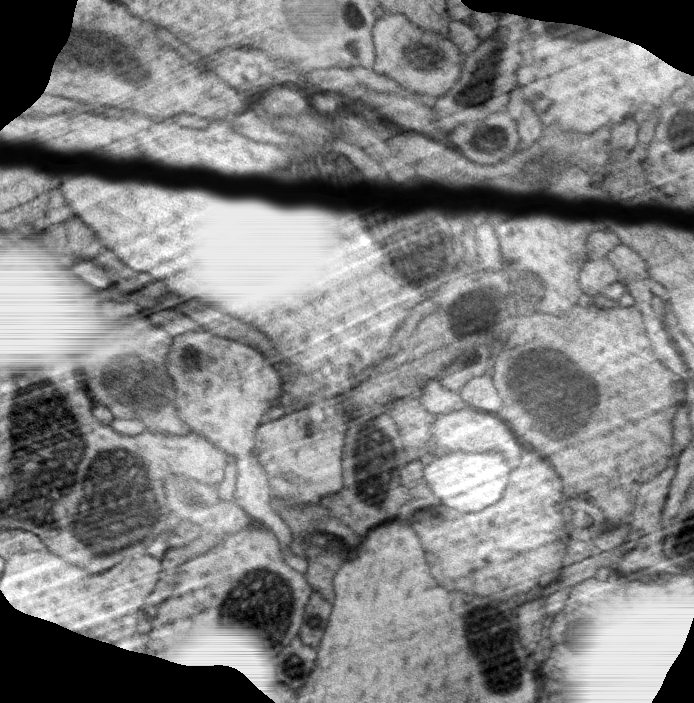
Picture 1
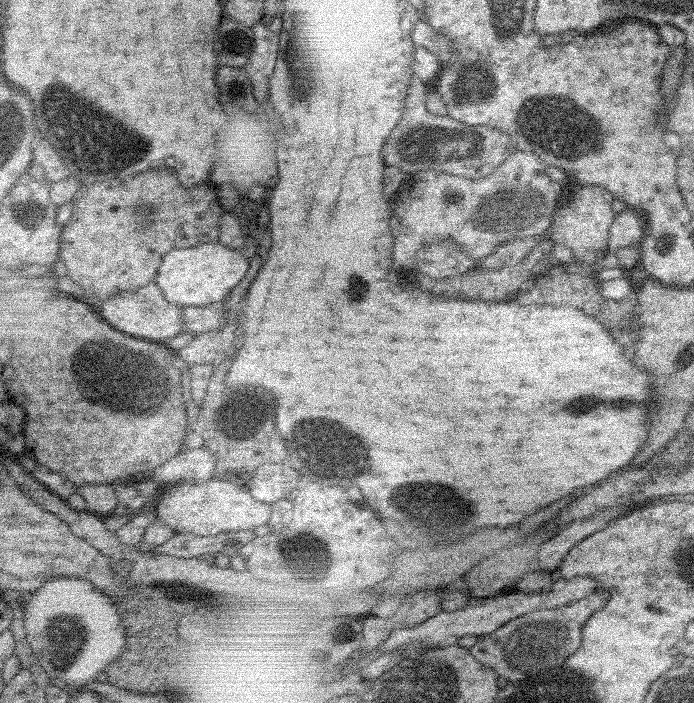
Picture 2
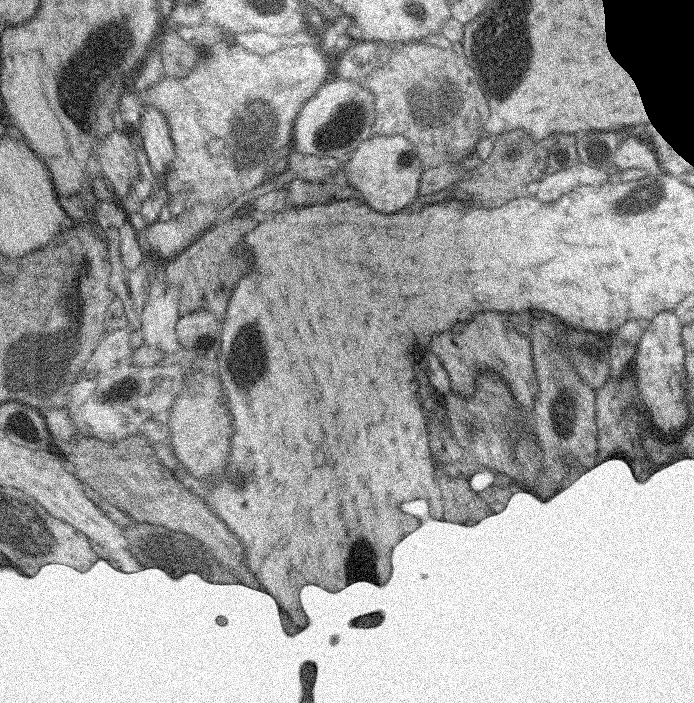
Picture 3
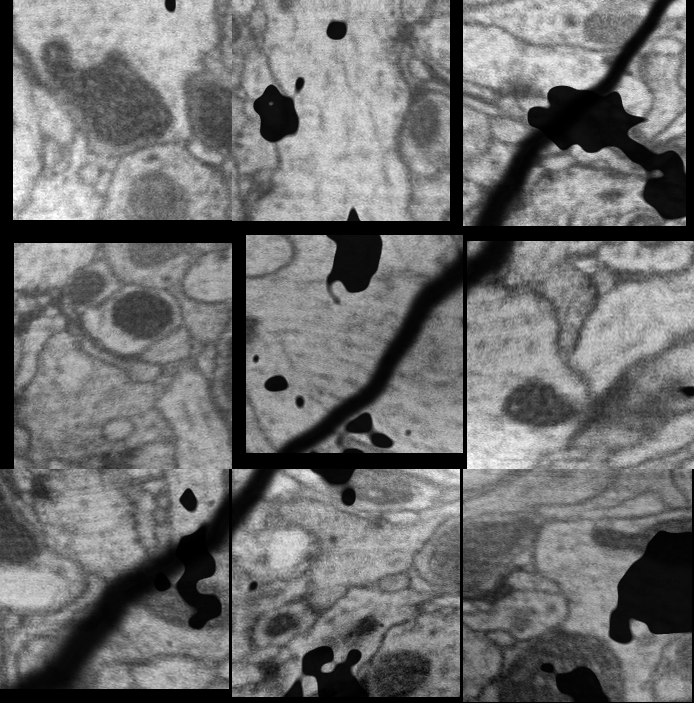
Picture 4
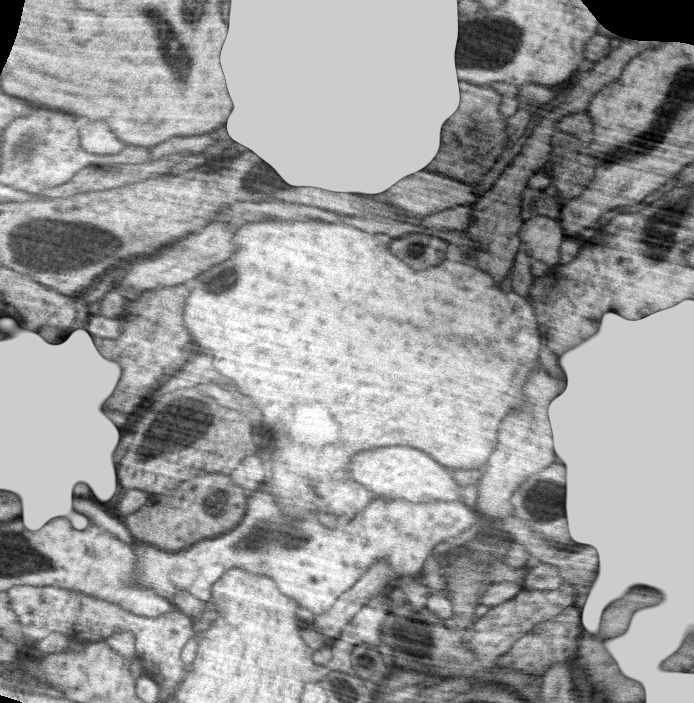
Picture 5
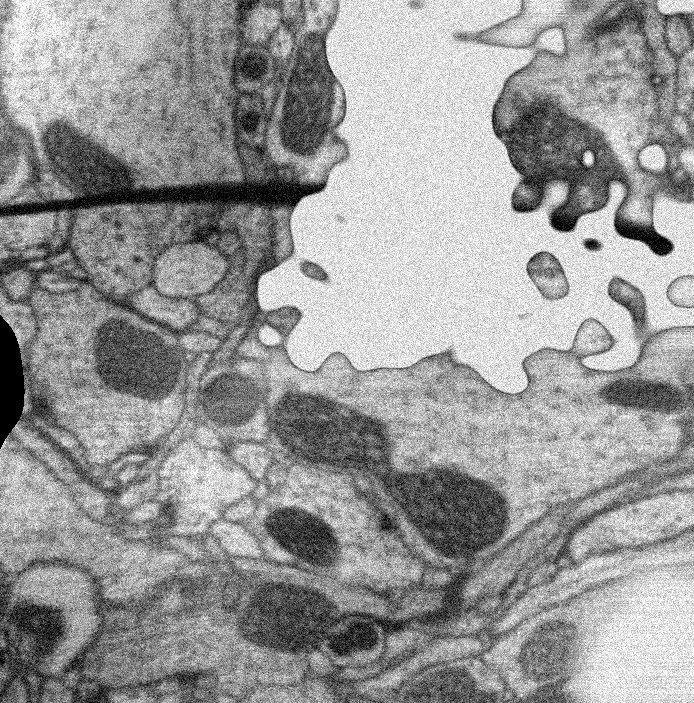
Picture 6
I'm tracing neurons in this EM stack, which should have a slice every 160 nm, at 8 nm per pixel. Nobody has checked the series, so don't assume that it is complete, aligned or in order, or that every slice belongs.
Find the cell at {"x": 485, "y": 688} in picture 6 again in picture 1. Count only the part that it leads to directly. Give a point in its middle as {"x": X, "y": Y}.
{"x": 425, "y": 63}

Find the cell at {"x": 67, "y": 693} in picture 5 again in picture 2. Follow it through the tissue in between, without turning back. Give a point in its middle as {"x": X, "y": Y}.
{"x": 595, "y": 108}

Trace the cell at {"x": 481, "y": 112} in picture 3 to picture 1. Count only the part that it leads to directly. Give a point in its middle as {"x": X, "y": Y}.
{"x": 511, "y": 551}

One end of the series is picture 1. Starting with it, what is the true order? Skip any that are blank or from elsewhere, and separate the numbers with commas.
1, 6, 2, 3, 4, 5

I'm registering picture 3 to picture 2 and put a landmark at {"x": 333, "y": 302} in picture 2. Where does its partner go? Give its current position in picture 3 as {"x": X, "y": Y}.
{"x": 364, "y": 289}

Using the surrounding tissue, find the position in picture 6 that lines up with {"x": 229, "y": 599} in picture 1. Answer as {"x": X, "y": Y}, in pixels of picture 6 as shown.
{"x": 334, "y": 100}

